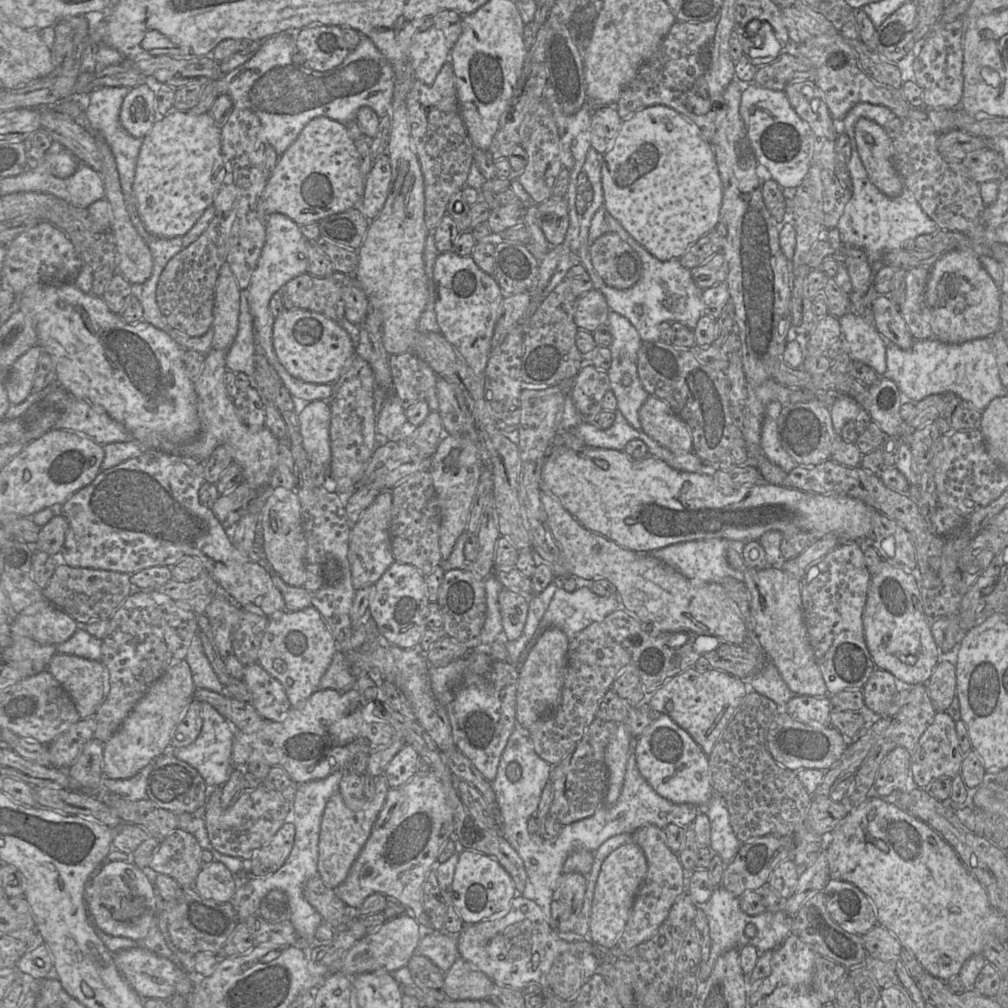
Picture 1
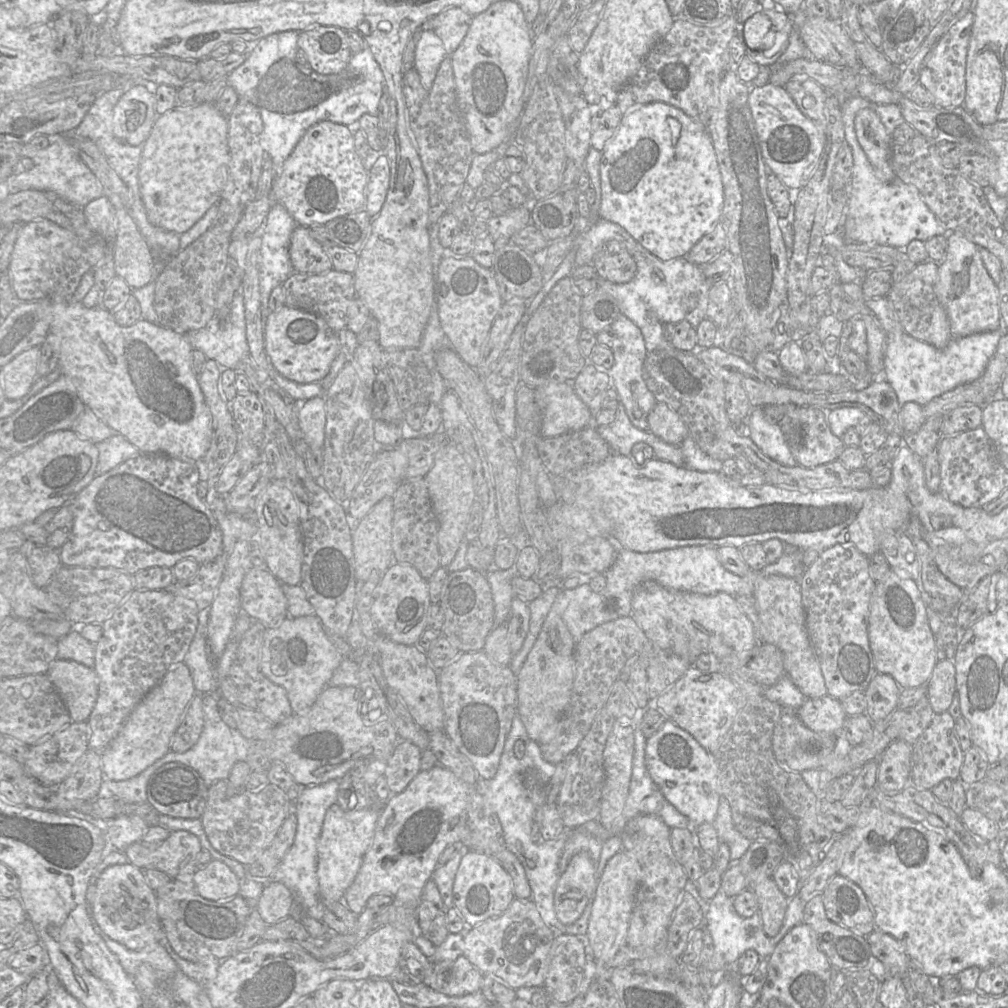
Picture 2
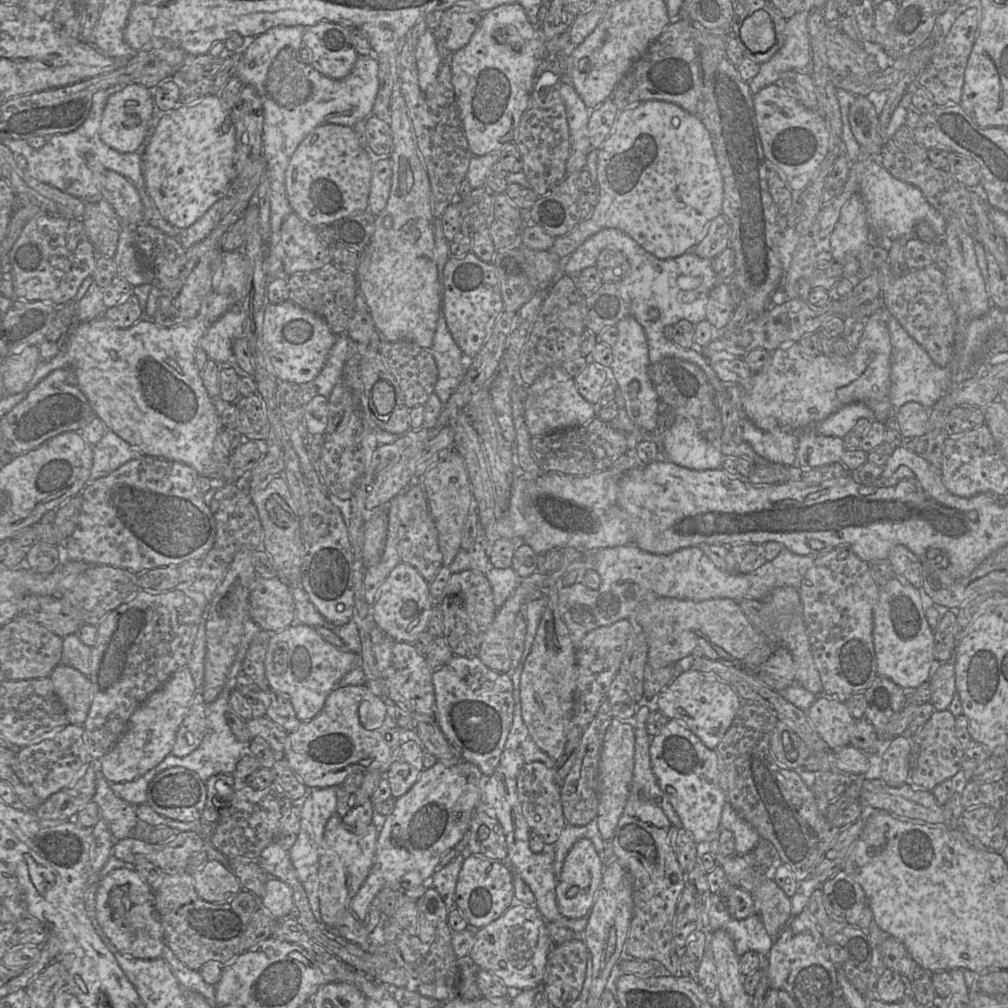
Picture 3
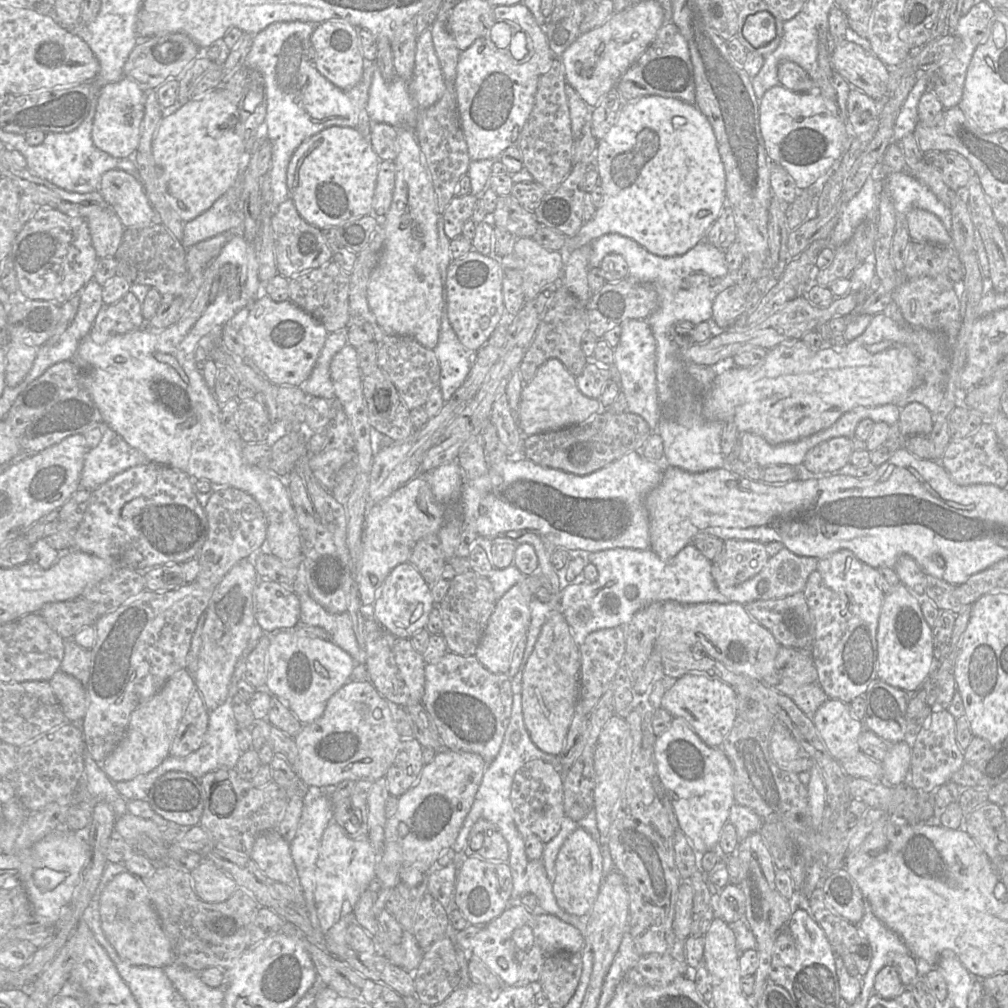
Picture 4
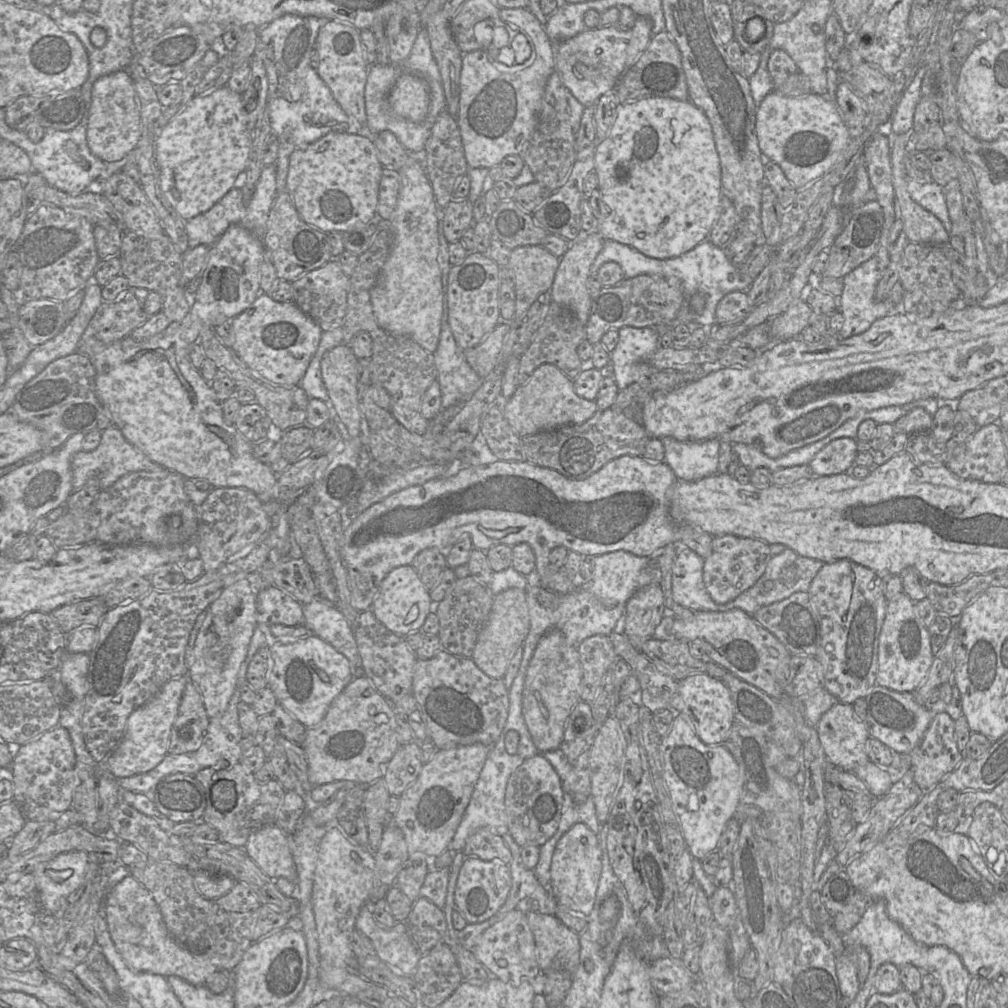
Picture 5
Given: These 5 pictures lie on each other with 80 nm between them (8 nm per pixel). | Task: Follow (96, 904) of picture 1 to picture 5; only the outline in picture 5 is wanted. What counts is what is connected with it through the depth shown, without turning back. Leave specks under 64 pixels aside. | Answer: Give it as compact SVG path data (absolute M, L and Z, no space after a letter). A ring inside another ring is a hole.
M132 875L125 877L106 895L106 920L119 956L133 968L164 977L178 976L192 985L205 985L207 978L220 969L207 955L182 946L170 934L152 894Z

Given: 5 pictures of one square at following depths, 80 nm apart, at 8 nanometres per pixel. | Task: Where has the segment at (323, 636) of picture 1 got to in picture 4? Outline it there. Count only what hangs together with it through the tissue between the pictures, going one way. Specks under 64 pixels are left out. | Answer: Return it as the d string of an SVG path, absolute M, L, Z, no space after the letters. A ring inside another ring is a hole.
M295 629L267 634L271 634L271 643L264 689L284 701L303 725L314 722L323 715L330 697L350 681L356 662L331 640L300 637Z

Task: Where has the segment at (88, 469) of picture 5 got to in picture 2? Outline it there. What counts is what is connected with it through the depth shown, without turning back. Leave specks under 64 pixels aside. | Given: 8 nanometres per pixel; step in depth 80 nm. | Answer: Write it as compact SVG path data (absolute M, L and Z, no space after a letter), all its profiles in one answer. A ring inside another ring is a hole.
M114 434L96 446L99 456L95 476L105 474L128 459L136 458L141 454L137 447L120 434Z

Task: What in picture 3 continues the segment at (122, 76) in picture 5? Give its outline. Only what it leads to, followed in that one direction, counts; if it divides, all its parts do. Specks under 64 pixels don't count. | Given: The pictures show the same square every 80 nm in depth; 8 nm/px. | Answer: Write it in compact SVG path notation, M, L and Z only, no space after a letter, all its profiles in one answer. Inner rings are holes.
M127 84L109 96L100 124L100 138L109 147L121 153L140 151L157 121L153 90L142 84Z

